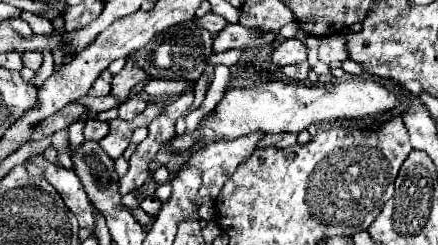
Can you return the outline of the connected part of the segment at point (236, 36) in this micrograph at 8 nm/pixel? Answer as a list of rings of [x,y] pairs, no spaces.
[[[229,24],[225,30],[221,30],[215,38],[213,38],[213,54],[231,50],[231,48],[263,48],[269,46],[273,42],[273,34],[257,34],[257,32],[249,32],[247,28],[241,28],[241,24]]]

